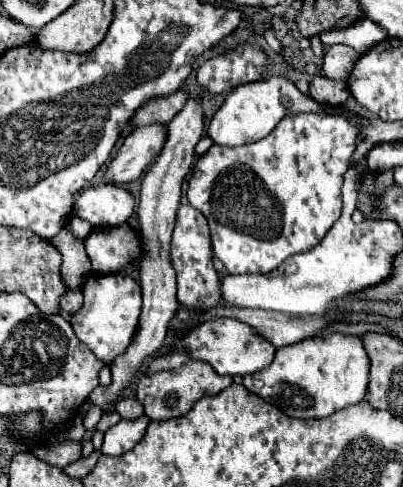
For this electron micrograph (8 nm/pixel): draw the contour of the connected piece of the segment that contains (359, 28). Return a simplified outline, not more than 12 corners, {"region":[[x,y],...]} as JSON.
{"region":[[361,18],[343,30],[319,34],[323,44],[347,44],[369,52],[387,38],[375,22]]}

